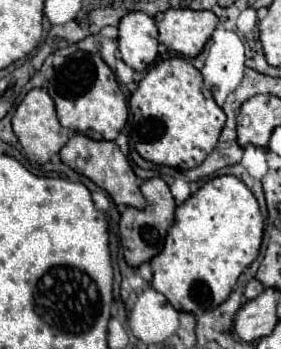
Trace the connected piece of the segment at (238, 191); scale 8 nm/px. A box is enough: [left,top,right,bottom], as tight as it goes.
[151,176,263,312]

